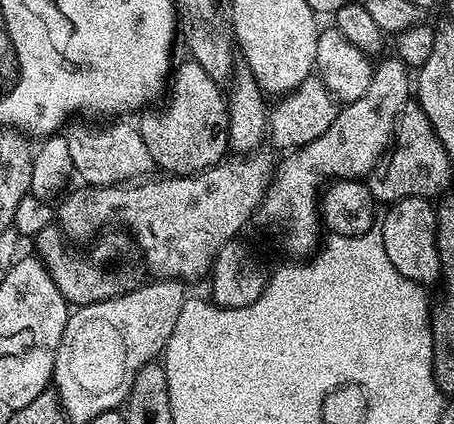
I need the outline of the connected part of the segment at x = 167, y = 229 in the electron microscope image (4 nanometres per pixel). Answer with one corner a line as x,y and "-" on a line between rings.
260,147
250,155
232,156
212,169
188,177
158,175
122,185
71,189
59,201
64,200
60,205
58,202
57,224
68,242
91,243
110,226
110,221
124,221
156,278
176,278
183,283
206,278
223,245
239,237
239,229
256,216
267,194
267,186
275,176
277,157
265,150

